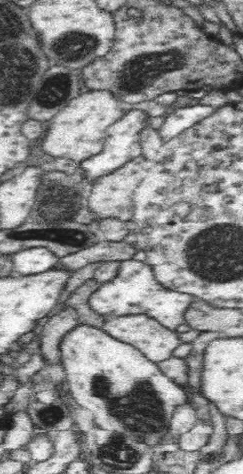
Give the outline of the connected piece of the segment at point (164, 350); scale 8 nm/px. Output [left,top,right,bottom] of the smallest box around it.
[103,313,186,361]

